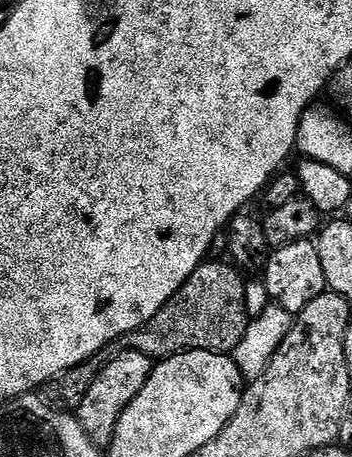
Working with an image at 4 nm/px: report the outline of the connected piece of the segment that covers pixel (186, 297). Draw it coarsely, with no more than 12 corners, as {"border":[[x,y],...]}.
{"border":[[204,260],[148,325],[63,374],[60,395],[83,401],[126,349],[155,359],[230,354],[252,319],[249,281]]}

